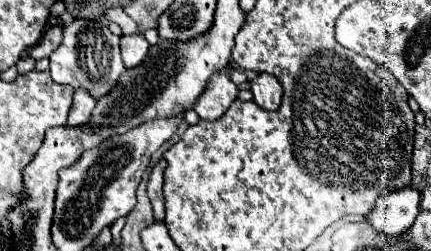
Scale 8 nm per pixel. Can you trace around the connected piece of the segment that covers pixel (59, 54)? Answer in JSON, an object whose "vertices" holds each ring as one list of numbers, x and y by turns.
{"vertices":[[77,18,63,28,63,42,51,54,51,78,57,84,69,84,73,88,87,88,95,98,101,98,115,86,125,64,119,52,119,36,115,36,103,22]]}

